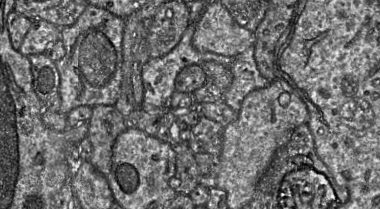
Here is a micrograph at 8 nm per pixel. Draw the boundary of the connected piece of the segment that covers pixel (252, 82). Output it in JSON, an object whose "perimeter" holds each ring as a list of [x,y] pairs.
{"perimeter":[[[252,45],[235,57],[230,71],[233,80],[222,94],[222,100],[239,114],[244,98],[253,90],[267,87],[271,81],[263,77],[258,70]]]}

